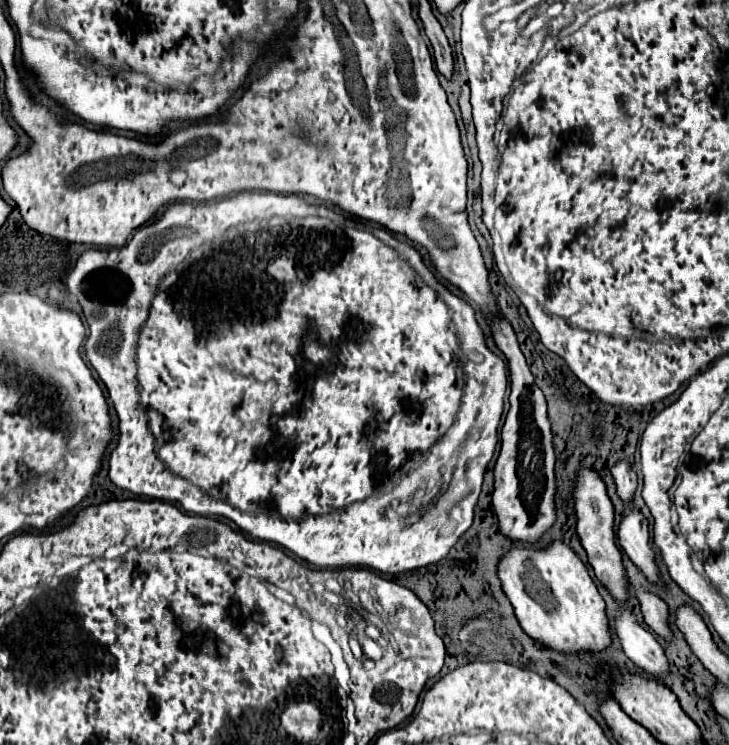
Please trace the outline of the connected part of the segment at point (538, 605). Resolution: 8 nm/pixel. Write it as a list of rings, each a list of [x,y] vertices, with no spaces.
[[[562,539],[546,547],[514,543],[498,561],[498,577],[522,629],[558,651],[602,651],[610,645],[604,599],[580,555]]]

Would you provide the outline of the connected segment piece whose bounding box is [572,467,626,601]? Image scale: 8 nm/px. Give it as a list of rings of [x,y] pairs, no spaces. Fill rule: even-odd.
[[[582,467],[576,471],[576,479],[574,479],[574,509],[576,509],[576,531],[580,535],[582,547],[588,553],[588,561],[594,567],[596,579],[608,587],[608,591],[612,593],[614,599],[622,601],[626,599],[626,575],[624,575],[624,567],[622,567],[622,553],[618,551],[616,543],[614,543],[614,507],[610,497],[606,495],[606,485],[602,481],[602,477],[588,467]]]

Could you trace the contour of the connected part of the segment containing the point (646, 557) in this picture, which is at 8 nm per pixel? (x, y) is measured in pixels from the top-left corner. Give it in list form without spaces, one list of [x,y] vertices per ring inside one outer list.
[[[636,507],[624,509],[618,529],[618,539],[624,553],[640,567],[646,579],[660,583],[658,567],[654,563],[654,553],[648,543],[648,519],[644,519],[644,515]]]

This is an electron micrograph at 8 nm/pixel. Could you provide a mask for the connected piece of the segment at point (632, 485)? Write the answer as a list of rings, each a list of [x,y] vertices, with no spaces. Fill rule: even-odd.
[[[620,459],[612,469],[610,469],[612,477],[614,477],[614,483],[618,487],[618,495],[624,499],[624,501],[630,501],[634,491],[636,491],[636,473],[630,465],[628,459]]]

